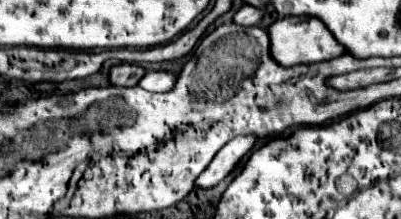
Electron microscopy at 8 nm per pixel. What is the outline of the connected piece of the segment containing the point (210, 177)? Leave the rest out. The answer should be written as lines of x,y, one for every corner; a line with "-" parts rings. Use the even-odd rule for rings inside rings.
249,135
249,137
235,137
233,141
229,141
229,145
225,145
225,149
221,149
221,153
217,153
217,157
205,169
205,173
201,173
201,177
195,181
195,185
197,187
203,187
203,189
215,187
255,147
257,139
259,137

